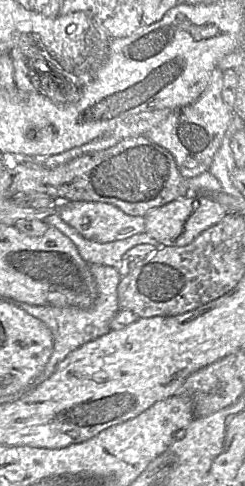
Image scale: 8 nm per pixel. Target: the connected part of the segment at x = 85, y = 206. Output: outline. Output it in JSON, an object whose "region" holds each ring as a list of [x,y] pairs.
{"region":[[[53,199],[53,204],[59,217],[89,240],[108,243],[145,232],[143,216],[128,215],[106,202]]]}

